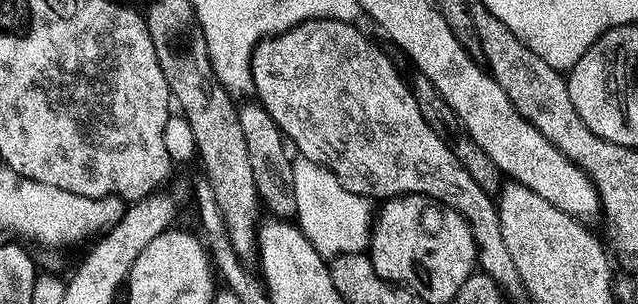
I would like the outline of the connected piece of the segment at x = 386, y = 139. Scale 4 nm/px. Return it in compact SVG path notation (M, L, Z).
M318 17L312 21L302 21L300 25L292 25L290 29L284 29L281 33L274 33L272 37L266 37L264 41L258 42L256 47L253 48L253 57L250 59L250 71L253 76L256 100L271 115L271 119L275 119L275 123L291 142L294 150L297 148L303 156L309 159L308 162L324 165L350 189L350 192L358 195L378 193L378 198L381 199L396 197L399 193L426 193L428 197L436 197L443 204L450 205L453 209L458 209L469 221L473 238L477 241L477 260L485 276L490 281L500 283L502 286L504 286L503 284L509 285L512 281L516 282L518 280L516 265L512 261L511 252L509 252L504 243L503 231L500 229L500 217L497 214L494 198L492 196L489 198L485 194L487 192L486 186L479 184L465 170L465 165L461 162L461 158L457 156L451 145L445 142L448 140L438 133L434 126L428 125L423 119L423 115L419 115L419 107L413 98L412 88L407 84L407 81L404 81L397 74L397 69L393 66L392 59L371 38L364 37L356 29L357 27L356 24L348 21L336 21L330 17Z

